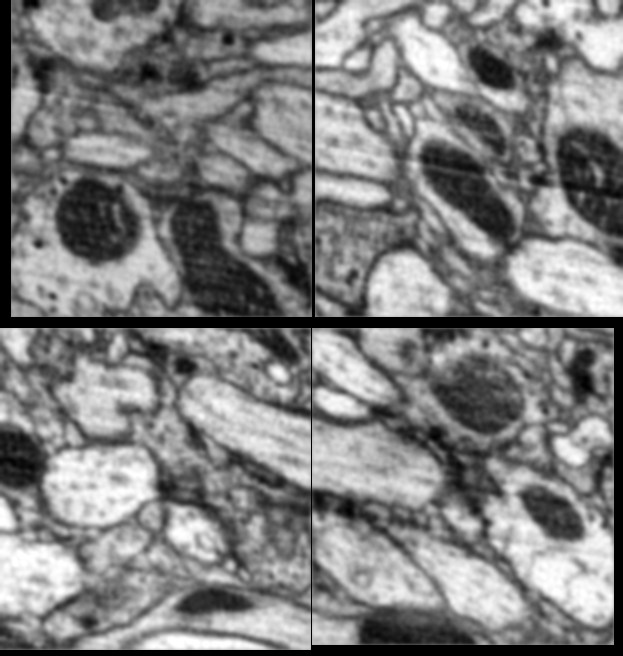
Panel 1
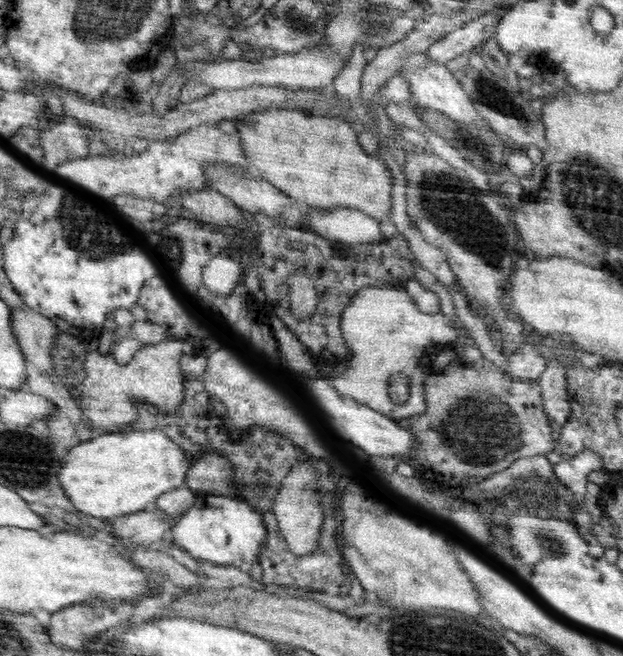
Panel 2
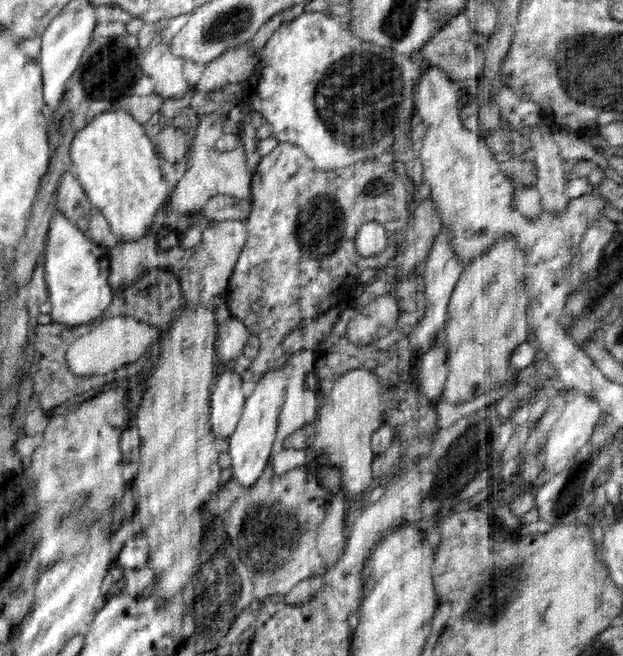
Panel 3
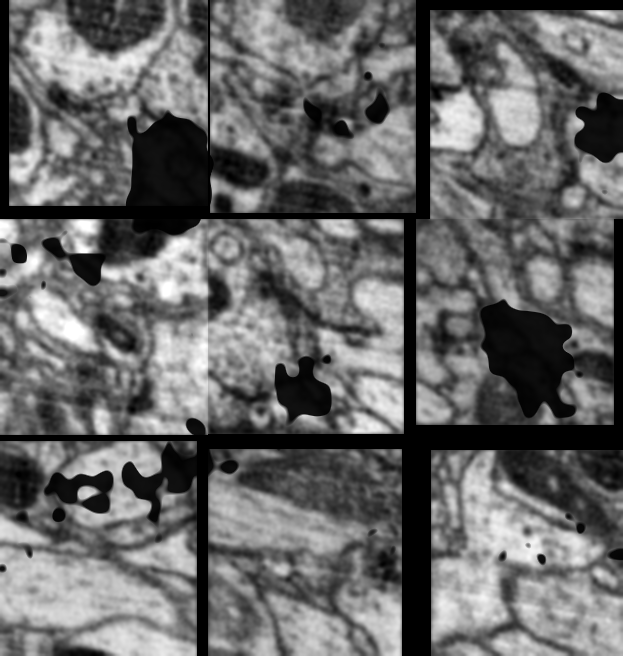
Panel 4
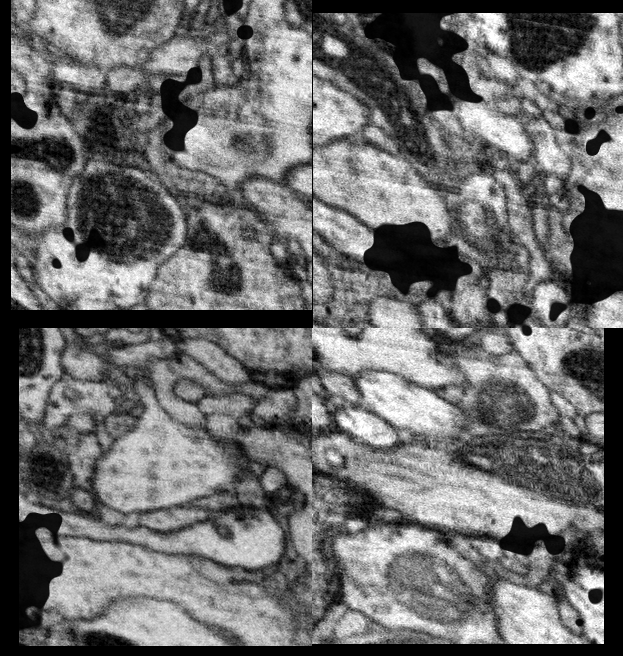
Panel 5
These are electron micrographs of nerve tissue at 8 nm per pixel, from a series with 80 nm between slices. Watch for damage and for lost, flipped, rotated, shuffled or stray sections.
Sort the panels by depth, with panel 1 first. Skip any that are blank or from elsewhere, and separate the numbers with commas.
1, 2, 3, 4, 5

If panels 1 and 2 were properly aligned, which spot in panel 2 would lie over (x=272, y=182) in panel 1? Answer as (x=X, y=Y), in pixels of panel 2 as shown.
(x=248, y=210)

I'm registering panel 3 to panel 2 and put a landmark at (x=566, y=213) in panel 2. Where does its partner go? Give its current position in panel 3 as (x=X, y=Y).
(x=482, y=556)

